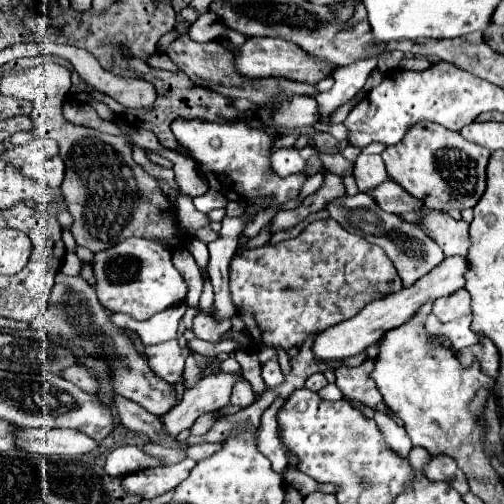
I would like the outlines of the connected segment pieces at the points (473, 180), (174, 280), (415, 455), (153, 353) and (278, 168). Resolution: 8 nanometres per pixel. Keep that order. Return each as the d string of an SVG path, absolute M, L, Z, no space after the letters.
M419 122L411 126L405 138L381 152L387 174L411 196L421 198L427 208L449 212L453 208L473 208L485 190L485 166L491 152L483 146L467 142L459 132L445 130L435 122Z
M127 238L109 250L99 250L93 254L91 268L101 306L111 314L129 314L133 320L149 320L157 312L181 304L187 294L181 274L171 264L171 252L155 240Z
M413 448L409 452L409 460L411 460L411 466L415 470L423 470L425 464L431 460L431 454L425 448Z
M169 340L155 346L147 346L145 356L147 356L149 368L157 378L169 384L175 384L181 378L181 370L189 356L189 348L179 348L177 340Z
M281 148L271 156L271 168L279 176L289 176L305 170L305 162L309 160L303 160L297 148Z

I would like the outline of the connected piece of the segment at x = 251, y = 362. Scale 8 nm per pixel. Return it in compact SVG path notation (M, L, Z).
M241 348L241 350L235 352L235 360L241 364L241 370L245 372L245 378L253 388L253 394L257 398L261 398L261 394L267 390L267 384L261 378L261 362L259 362L257 354L251 352L251 350Z

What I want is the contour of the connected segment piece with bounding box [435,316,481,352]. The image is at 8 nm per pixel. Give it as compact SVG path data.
M463 316L461 320L453 320L453 322L447 322L447 324L437 324L435 322L435 332L443 334L445 338L451 340L451 346L459 352L471 344L477 344L481 340L481 336L477 332L471 330L471 316Z

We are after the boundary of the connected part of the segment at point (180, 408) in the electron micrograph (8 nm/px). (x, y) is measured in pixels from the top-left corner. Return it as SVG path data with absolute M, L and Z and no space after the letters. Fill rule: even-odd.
M217 372L203 376L195 388L183 394L177 406L161 416L163 426L171 436L177 436L181 430L191 428L201 414L225 408L229 404L231 390L239 380L243 380L243 372Z

